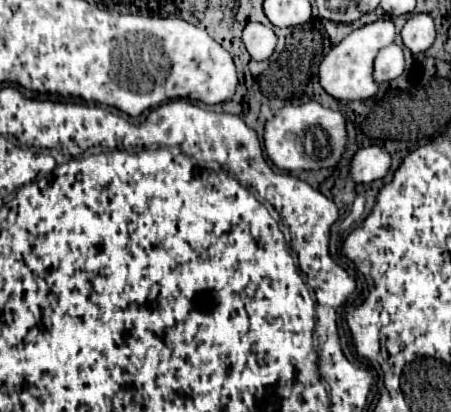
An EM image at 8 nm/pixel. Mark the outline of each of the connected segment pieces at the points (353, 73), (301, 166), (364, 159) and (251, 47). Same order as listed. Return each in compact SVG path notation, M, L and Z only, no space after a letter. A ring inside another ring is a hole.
M377 20L353 30L345 40L331 48L319 64L321 88L337 100L365 100L377 94L377 84L371 78L371 66L375 54L395 40L395 26L389 20Z
M305 102L301 106L285 106L263 126L263 144L269 160L281 170L321 170L339 162L347 138L345 118L341 112L323 108L317 102Z
M367 146L353 154L349 178L357 184L369 184L373 180L379 180L389 170L391 156L379 148L379 146Z
M259 22L247 24L243 28L241 40L243 40L243 44L253 60L267 60L273 54L273 48L277 44L275 32Z

